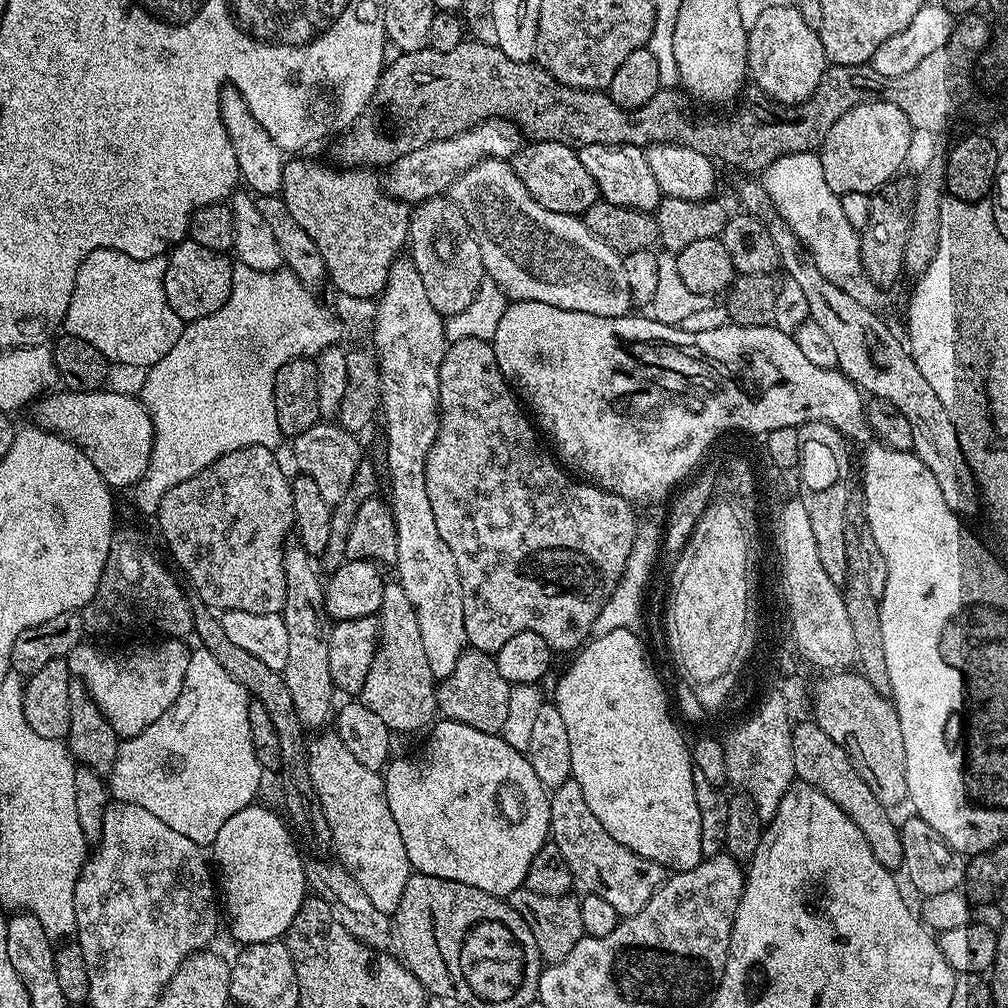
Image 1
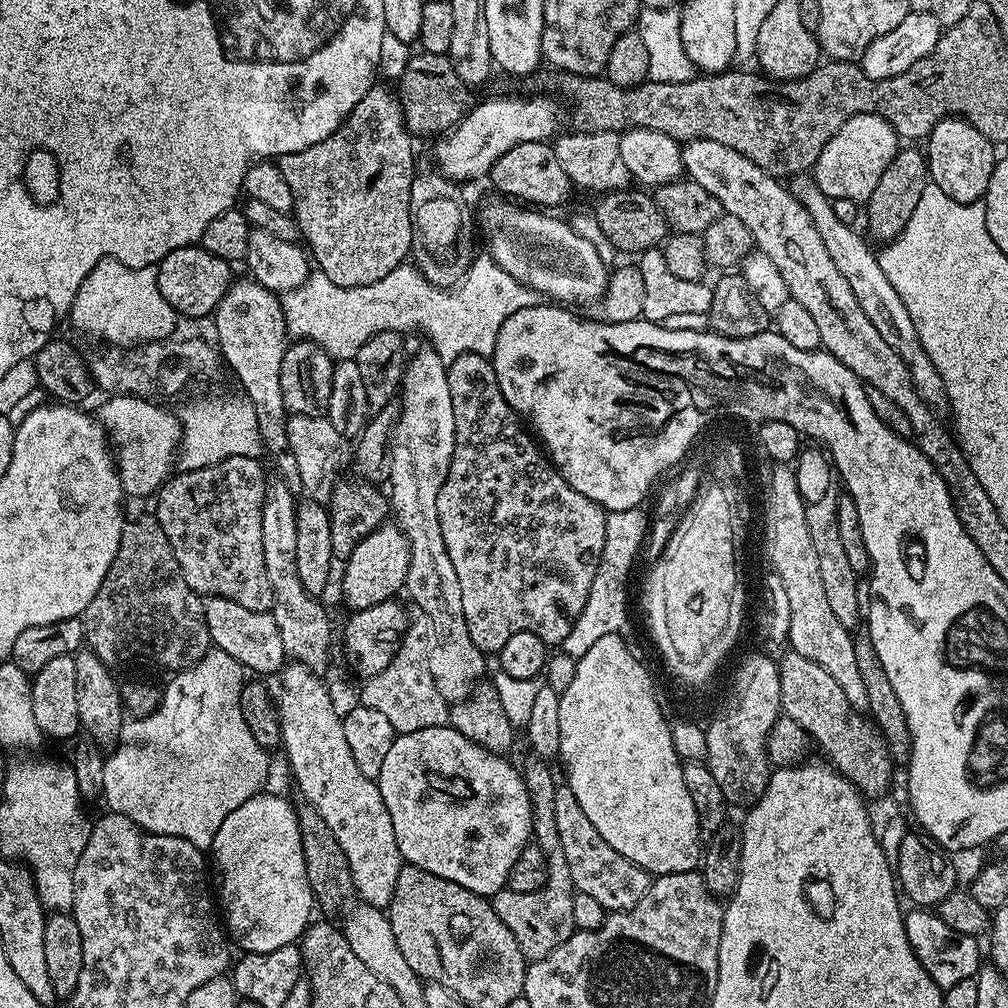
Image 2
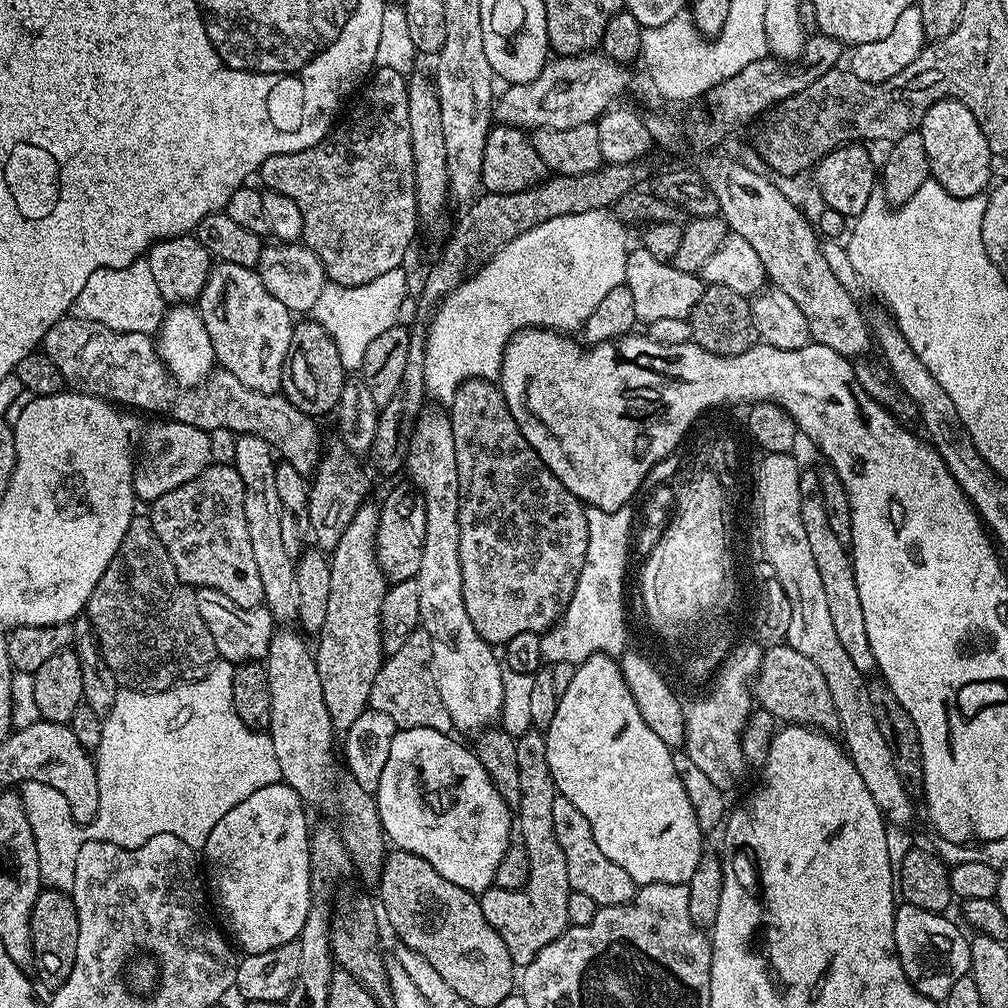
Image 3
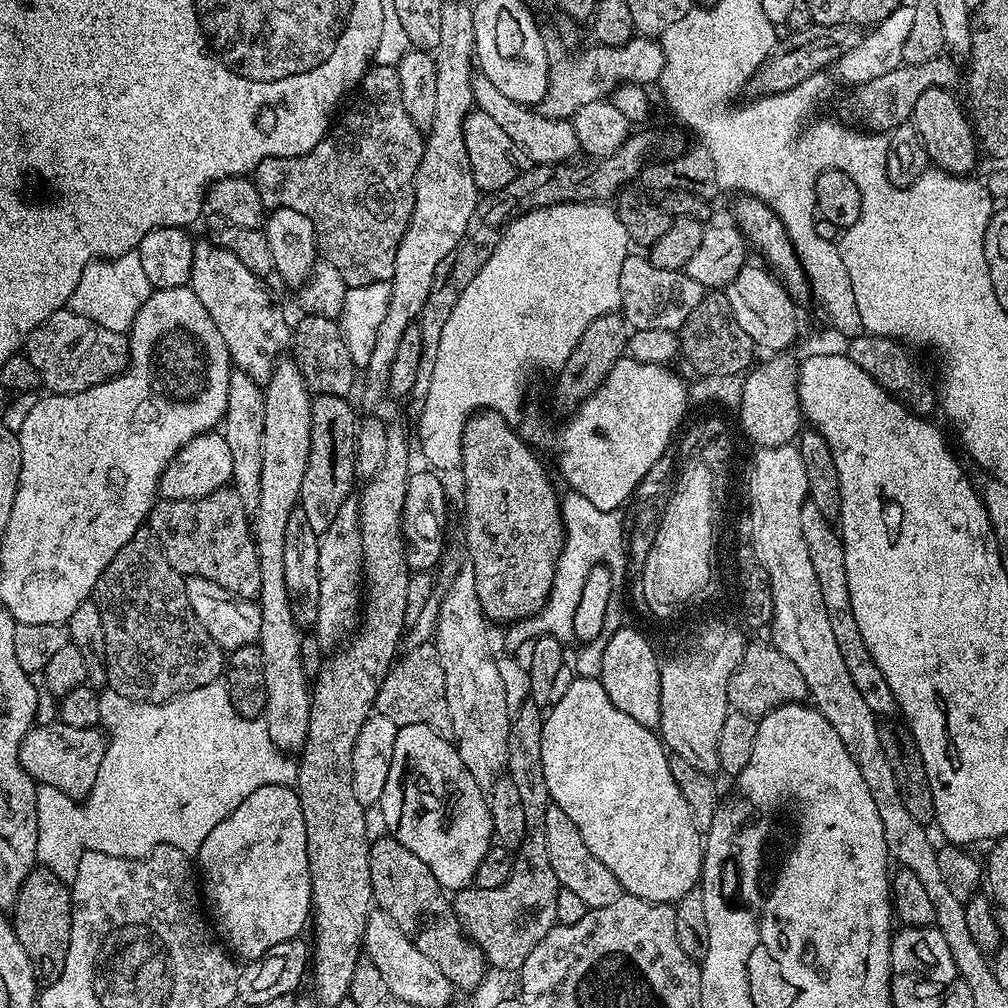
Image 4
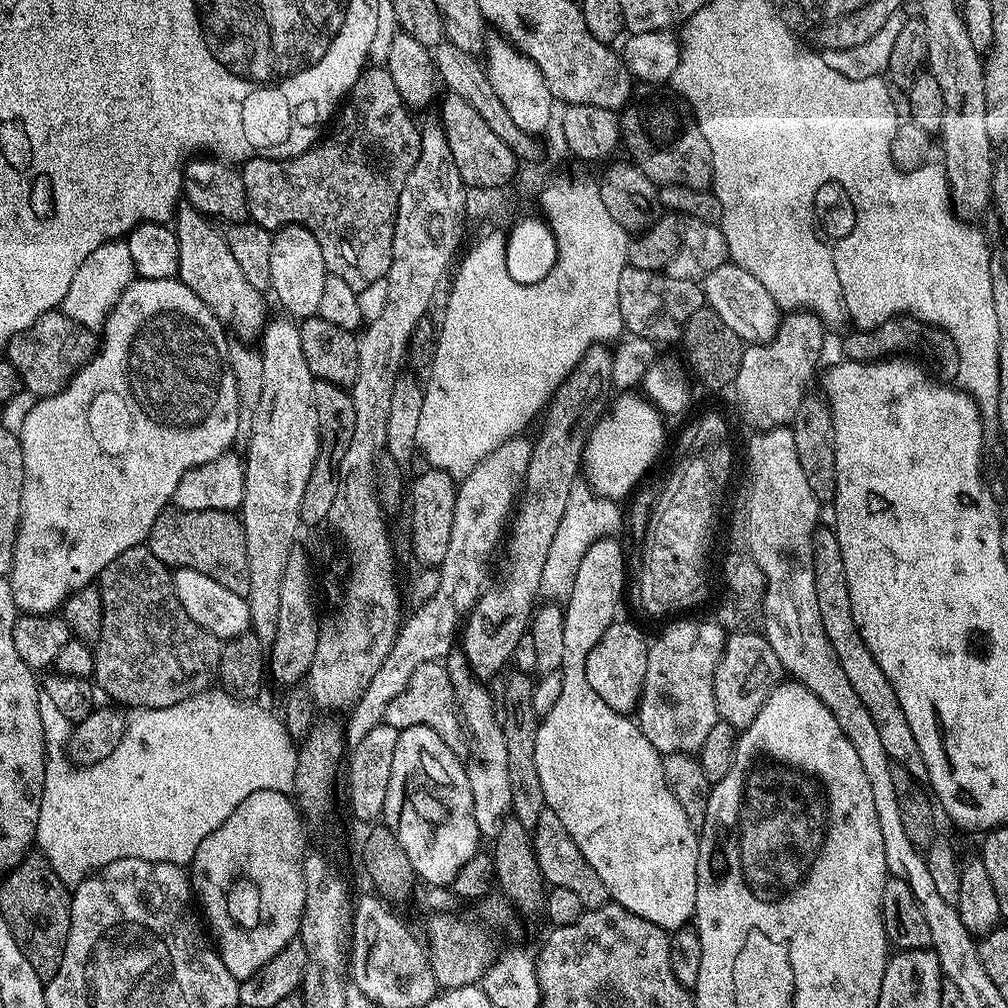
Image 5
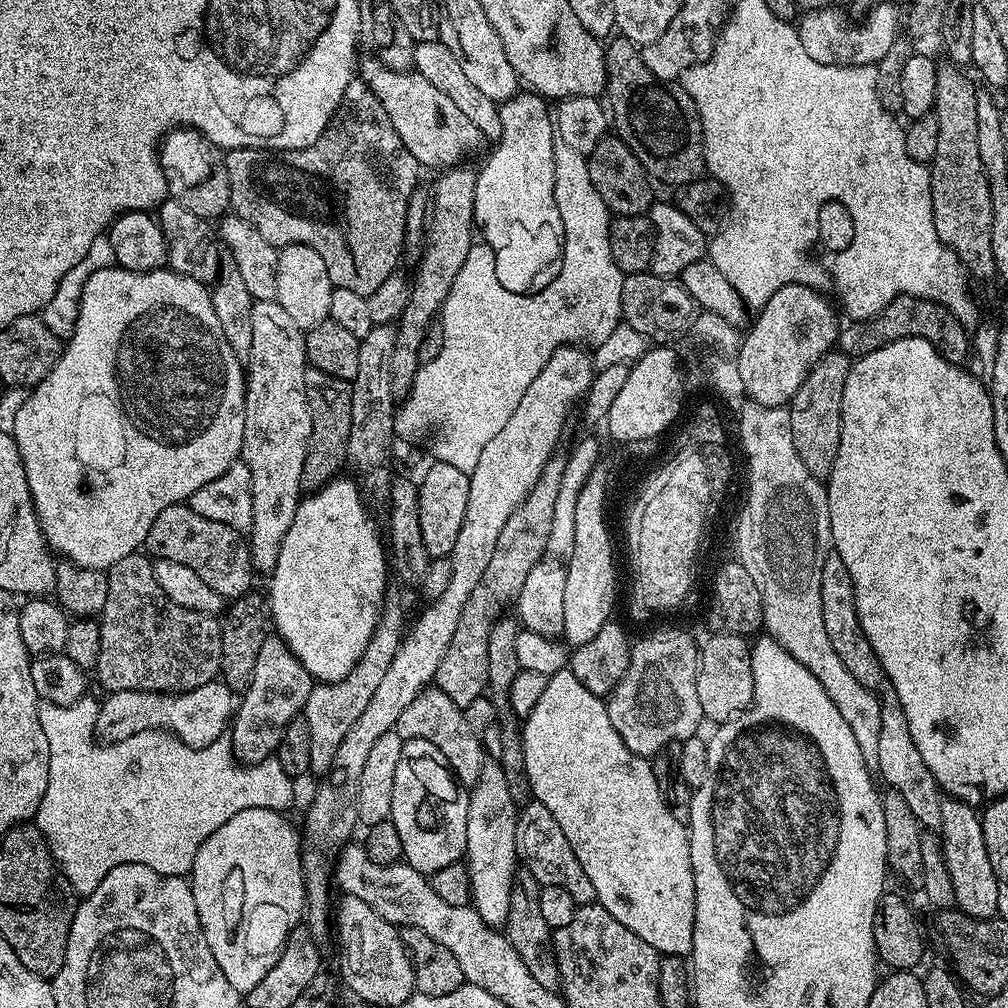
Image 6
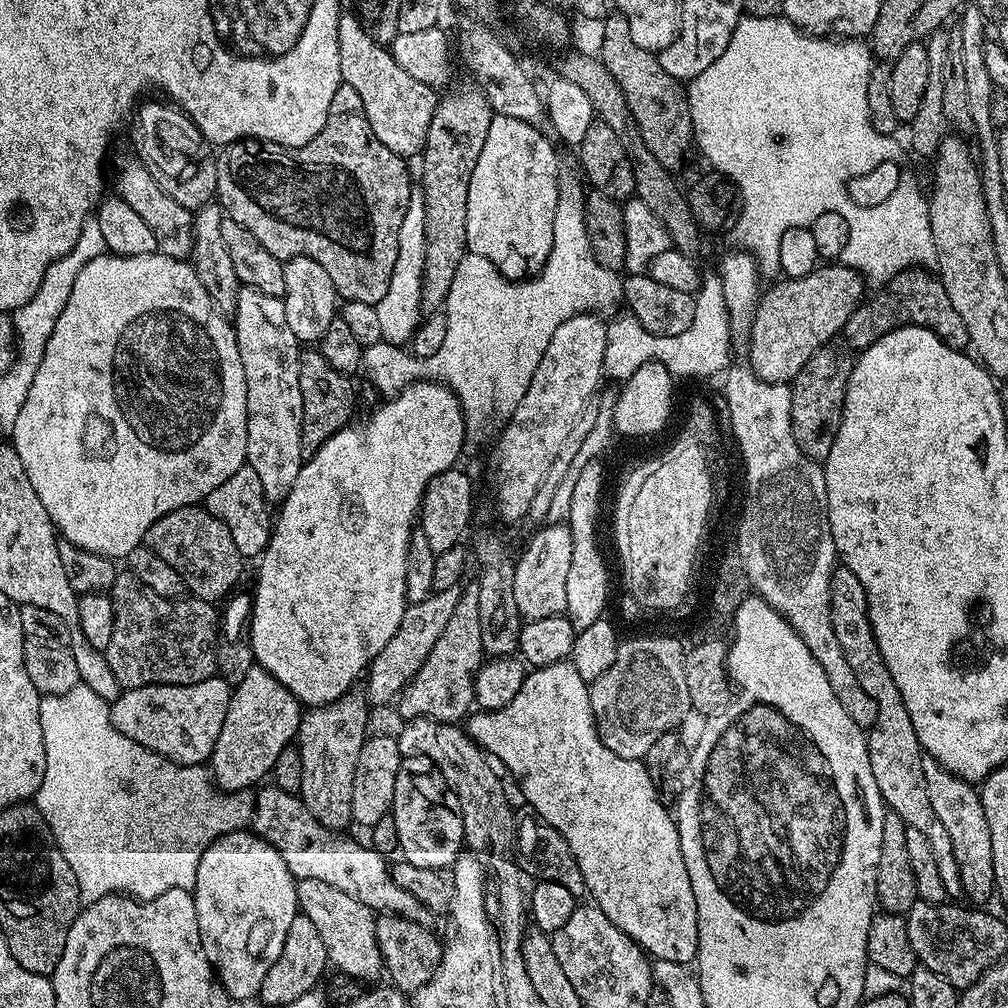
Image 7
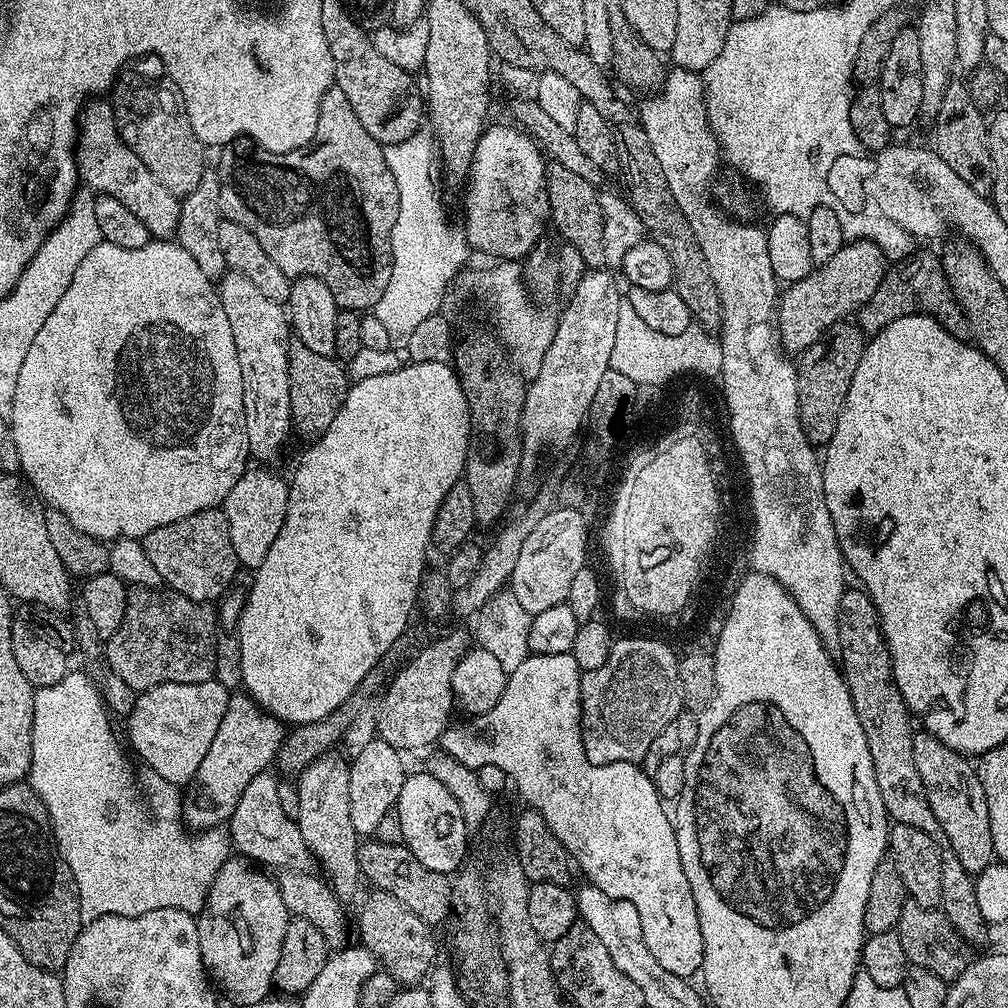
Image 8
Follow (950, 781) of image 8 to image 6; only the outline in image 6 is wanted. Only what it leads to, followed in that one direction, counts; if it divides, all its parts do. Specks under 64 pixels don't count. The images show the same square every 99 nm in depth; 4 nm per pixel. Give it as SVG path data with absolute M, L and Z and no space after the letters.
M942 799L942 826L938 830L940 846L954 882L956 908L970 918L993 919L998 913L998 878L994 878L994 866L990 866L990 854L986 854L986 838L982 838L981 813L961 800Z

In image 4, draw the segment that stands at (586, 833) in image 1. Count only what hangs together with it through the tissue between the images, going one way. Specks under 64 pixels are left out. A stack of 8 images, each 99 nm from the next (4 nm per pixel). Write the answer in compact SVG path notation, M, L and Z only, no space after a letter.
M549 803L544 833L546 854L550 854L550 866L554 866L554 874L561 888L578 894L578 898L586 902L588 909L610 906L610 902L618 902L622 894L618 878L614 878L614 874L610 874L610 870L606 870L606 866L602 866L602 862L598 862L598 858L594 858L590 850L586 850L586 842L582 842L582 834L578 834L574 822L566 818L566 813L557 804Z

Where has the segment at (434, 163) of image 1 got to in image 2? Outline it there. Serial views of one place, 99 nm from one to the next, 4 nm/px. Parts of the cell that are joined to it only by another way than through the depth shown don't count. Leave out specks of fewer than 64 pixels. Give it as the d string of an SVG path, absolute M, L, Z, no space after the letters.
M496 96L493 100L484 100L439 141L438 171L455 182L487 177L494 162L498 162L506 150L522 142L551 141L561 131L559 128L560 108L548 96Z

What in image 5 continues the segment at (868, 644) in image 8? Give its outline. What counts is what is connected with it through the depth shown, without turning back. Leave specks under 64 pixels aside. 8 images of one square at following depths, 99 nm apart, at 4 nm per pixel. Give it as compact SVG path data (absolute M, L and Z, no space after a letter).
M817 527L816 533L812 535L812 569L822 630L826 630L826 638L830 638L830 646L834 646L834 654L838 654L838 663L846 673L846 679L850 682L854 694L858 694L858 698L862 698L862 706L870 710L870 718L874 718L878 738L882 738L882 746L889 761L900 764L916 781L927 781L928 771L922 762L918 742L914 742L910 722L906 722L906 714L902 714L898 694L894 694L890 678L882 674L882 666L874 662L874 654L870 654L870 646L862 642L862 634L854 622L854 610L850 606L850 590L846 582L846 566L842 563L842 546L838 546L838 538L831 527Z

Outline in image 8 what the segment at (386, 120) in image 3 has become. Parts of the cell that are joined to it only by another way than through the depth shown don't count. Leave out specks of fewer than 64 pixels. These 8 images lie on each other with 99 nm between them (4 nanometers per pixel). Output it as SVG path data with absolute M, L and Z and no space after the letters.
M330 87L322 94L322 106L318 106L318 130L314 130L314 138L304 148L289 152L271 152L251 142L236 142L225 147L220 156L220 211L223 219L238 222L238 226L246 226L254 238L258 238L262 250L270 254L271 260L278 265L278 270L290 278L297 276L317 276L326 286L330 286L330 294L334 294L334 302L340 310L372 310L378 298L386 294L386 286L390 282L392 269L392 231L394 221L398 218L398 182L394 182L394 174L390 166L386 166L384 148L370 134L366 134L366 126L358 122L358 114L354 114L354 106L350 106L346 94L338 87Z

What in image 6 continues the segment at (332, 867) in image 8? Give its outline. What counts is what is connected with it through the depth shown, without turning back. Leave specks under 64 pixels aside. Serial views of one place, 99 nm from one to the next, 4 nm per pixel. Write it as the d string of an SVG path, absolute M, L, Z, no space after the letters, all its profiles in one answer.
M392 598L385 599L370 646L366 646L354 670L350 670L346 678L335 680L332 684L320 682L313 687L302 713L302 721L304 720L305 726L308 727L308 764L314 771L326 774L330 770L334 754L337 753L338 746L342 746L342 738L350 734L350 726L358 722L375 688L381 684L390 662L394 662L394 654L398 650L405 628L403 606Z

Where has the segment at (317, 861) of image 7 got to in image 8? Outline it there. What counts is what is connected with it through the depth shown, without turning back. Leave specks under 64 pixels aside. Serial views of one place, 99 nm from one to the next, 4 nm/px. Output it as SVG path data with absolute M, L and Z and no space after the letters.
M271 771L258 774L246 790L242 790L242 798L238 798L238 806L234 806L226 831L230 844L236 848L241 857L269 869L286 872L306 872L313 867L314 857L310 846L306 846L306 838L302 838L302 830L296 825L291 815L284 813L284 804L280 801L280 788L272 777Z

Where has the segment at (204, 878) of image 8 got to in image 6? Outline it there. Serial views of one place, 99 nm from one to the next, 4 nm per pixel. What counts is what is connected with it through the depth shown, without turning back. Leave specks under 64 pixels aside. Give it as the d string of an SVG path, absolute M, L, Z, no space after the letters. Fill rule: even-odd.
M40 705L42 730L50 746L50 774L34 823L77 897L94 894L98 882L102 882L106 874L125 866L149 868L163 876L187 877L194 866L198 846L202 846L222 822L230 822L238 810L288 810L296 796L287 770L276 758L243 765L233 756L231 743L224 738L216 740L209 748L195 749L186 746L171 732L139 732L116 744L99 746L86 753L80 764L72 764L72 714L72 706ZM228 788L236 788L236 796L232 796Z

